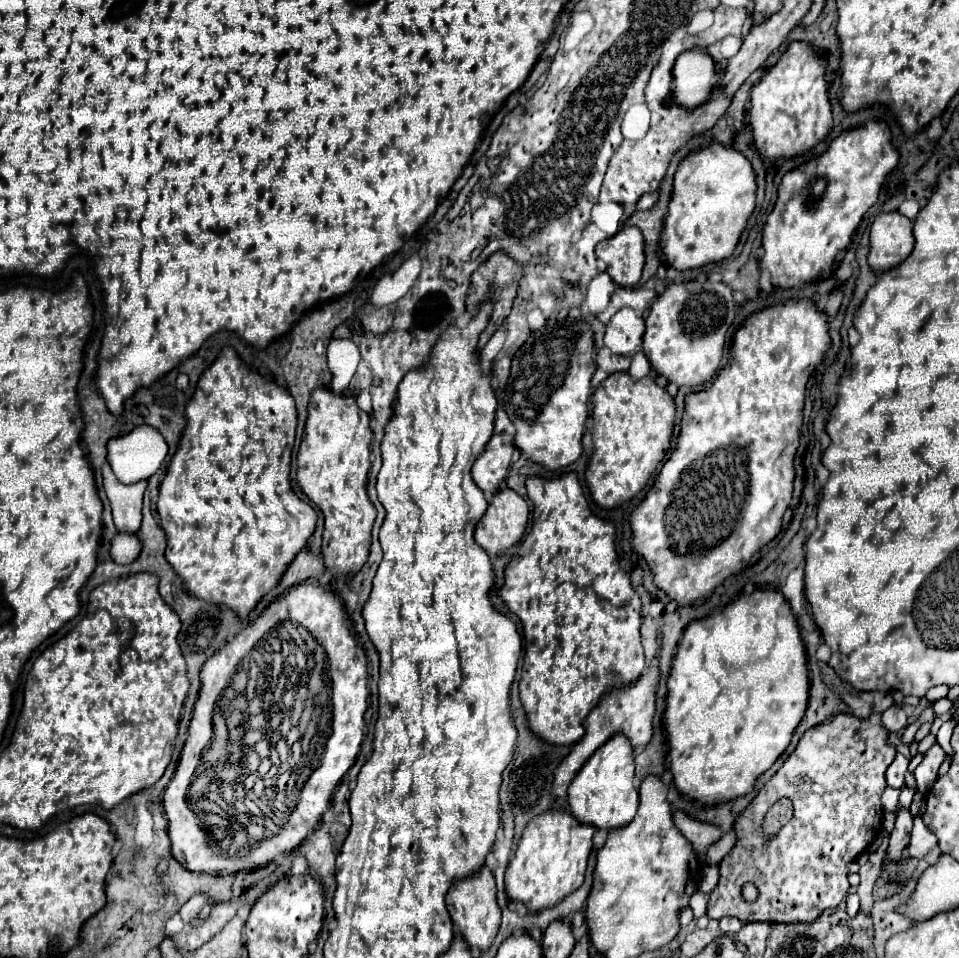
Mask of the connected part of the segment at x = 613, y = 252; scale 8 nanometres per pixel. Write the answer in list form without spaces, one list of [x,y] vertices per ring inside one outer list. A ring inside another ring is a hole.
[[[626,226],[612,238],[604,240],[596,248],[596,256],[618,286],[632,288],[638,284],[646,260],[644,236],[638,228]]]

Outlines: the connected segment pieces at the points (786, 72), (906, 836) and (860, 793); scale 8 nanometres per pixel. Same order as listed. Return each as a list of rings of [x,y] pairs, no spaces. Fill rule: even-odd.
[[[790,42],[778,62],[766,70],[758,84],[752,86],[748,116],[754,134],[754,146],[766,158],[798,156],[828,136],[828,132],[832,130],[832,106],[828,98],[826,66],[810,42]]]
[[[900,810],[896,814],[896,824],[890,834],[890,846],[888,846],[888,860],[900,860],[902,850],[910,842],[910,830],[912,830],[912,814],[908,810]]]
[[[838,712],[838,714],[834,714],[828,722],[822,722],[822,724],[818,724],[818,726],[806,730],[804,736],[800,738],[796,750],[788,756],[788,760],[782,764],[782,768],[768,780],[768,784],[764,784],[764,788],[758,792],[758,796],[752,800],[752,804],[748,804],[746,810],[738,816],[738,820],[736,820],[736,824],[734,824],[734,830],[736,830],[736,834],[738,834],[738,840],[736,840],[734,848],[730,850],[730,854],[718,864],[718,866],[720,866],[720,882],[718,882],[718,886],[710,892],[710,902],[708,902],[708,912],[706,912],[706,914],[708,914],[710,918],[714,918],[714,920],[720,920],[720,918],[724,918],[724,916],[734,916],[734,918],[742,920],[744,924],[748,924],[748,922],[786,922],[786,924],[790,924],[790,922],[812,922],[812,920],[816,920],[826,908],[836,908],[836,906],[846,898],[848,888],[850,888],[850,884],[848,884],[848,864],[850,864],[860,852],[864,852],[864,850],[868,848],[868,844],[876,838],[876,834],[880,832],[880,826],[882,826],[884,808],[882,808],[880,796],[882,796],[884,790],[888,788],[884,774],[886,774],[886,768],[892,764],[892,760],[894,760],[894,756],[896,756],[896,748],[890,744],[888,738],[890,738],[890,734],[888,734],[888,730],[886,730],[882,724],[872,722],[870,718],[852,716],[850,712]],[[780,798],[790,798],[790,800],[792,800],[792,804],[794,804],[794,816],[792,816],[792,820],[790,820],[788,824],[782,826],[782,830],[780,830],[780,832],[772,838],[772,842],[768,844],[768,842],[766,842],[766,836],[764,836],[764,832],[762,832],[762,820],[764,820],[764,814],[768,812],[768,808],[770,808],[776,800],[780,800]],[[746,882],[756,884],[756,888],[758,888],[758,900],[756,900],[756,902],[744,902],[744,900],[742,900],[740,890],[742,890],[742,886],[744,886]]]

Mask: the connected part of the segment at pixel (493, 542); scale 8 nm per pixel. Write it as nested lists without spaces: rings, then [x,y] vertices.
[[[502,486],[490,500],[490,506],[476,526],[476,542],[490,558],[504,554],[520,542],[528,522],[528,504],[508,486]]]

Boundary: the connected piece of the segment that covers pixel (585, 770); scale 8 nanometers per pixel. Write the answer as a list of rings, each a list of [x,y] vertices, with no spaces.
[[[622,734],[606,740],[576,772],[568,786],[568,810],[584,824],[596,828],[620,828],[628,824],[638,810],[638,792],[634,788],[634,748]]]

